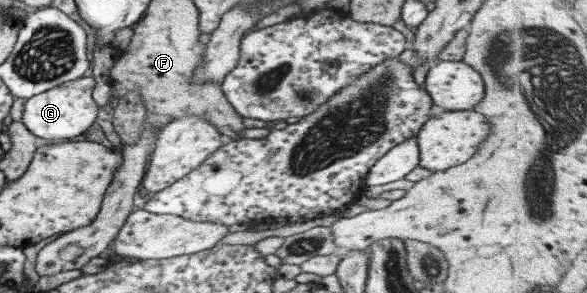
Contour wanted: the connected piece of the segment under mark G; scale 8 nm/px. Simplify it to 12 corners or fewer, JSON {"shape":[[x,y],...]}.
{"shape":[[87,74],[23,102],[32,135],[67,141],[84,133],[98,107]]}

